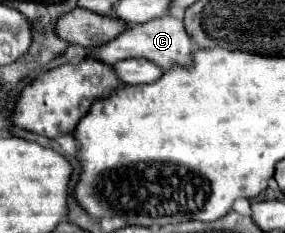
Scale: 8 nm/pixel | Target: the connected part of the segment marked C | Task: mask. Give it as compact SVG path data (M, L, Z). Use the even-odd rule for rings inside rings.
M163 16L159 20L151 20L147 24L135 24L135 26L127 28L117 38L105 42L99 48L93 48L87 54L87 58L93 58L93 60L97 60L101 64L107 64L107 66L113 66L115 62L125 60L125 58L145 58L145 60L153 62L155 66L167 70L173 64L185 64L187 66L193 50L195 50L195 46L191 42L189 34L185 32L183 20L177 20L173 16Z

